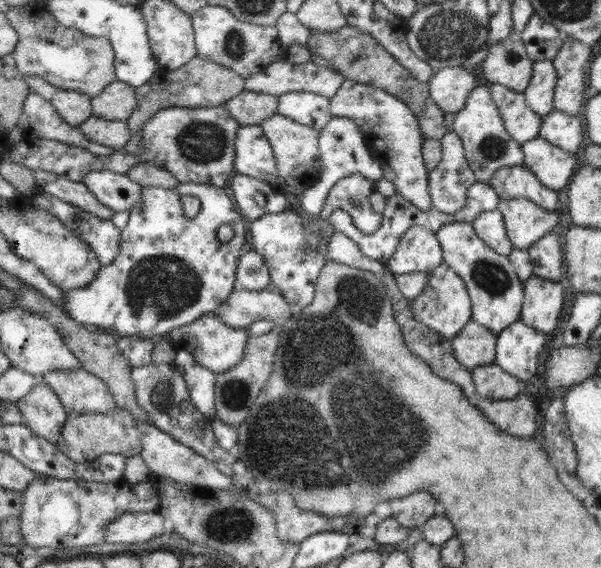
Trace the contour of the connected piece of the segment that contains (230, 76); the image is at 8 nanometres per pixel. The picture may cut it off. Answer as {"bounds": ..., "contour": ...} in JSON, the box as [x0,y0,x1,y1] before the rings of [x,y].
{"bounds":[122,55,245,156],"contour":[[[198,55],[175,70],[159,67],[145,85],[136,88],[139,103],[131,117],[125,122],[128,130],[130,130],[130,141],[126,143],[127,145],[122,151],[138,156],[139,149],[141,149],[138,145],[140,143],[140,130],[144,123],[160,109],[170,107],[216,108],[244,91],[245,78],[224,65],[214,63],[208,58],[201,58]]]}

